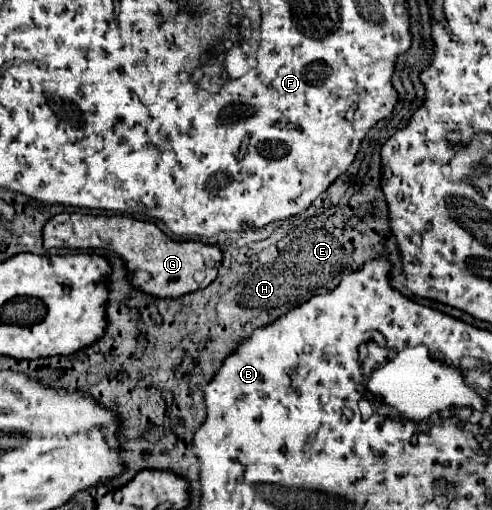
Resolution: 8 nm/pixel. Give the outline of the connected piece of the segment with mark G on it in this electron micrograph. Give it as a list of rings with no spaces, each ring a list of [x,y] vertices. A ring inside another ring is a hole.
[[[57,214],[43,228],[43,246],[51,248],[71,248],[71,250],[95,250],[109,248],[119,254],[129,270],[145,270],[151,274],[145,282],[143,292],[159,298],[179,298],[183,294],[201,290],[217,278],[217,270],[223,260],[219,246],[209,246],[199,240],[175,242],[167,238],[155,224],[127,218],[127,216],[93,216],[93,214]],[[213,258],[217,262],[215,270],[205,268],[205,260]]]

